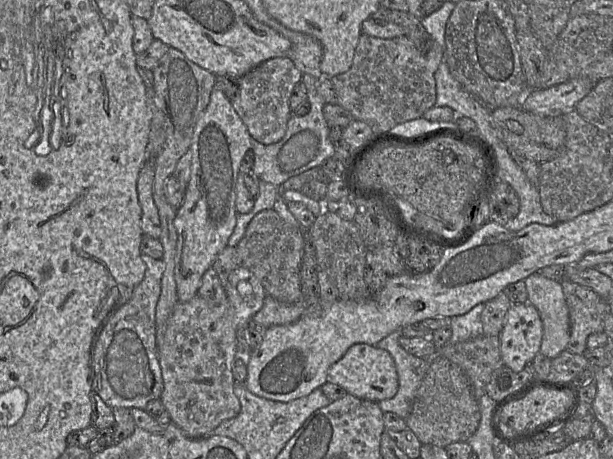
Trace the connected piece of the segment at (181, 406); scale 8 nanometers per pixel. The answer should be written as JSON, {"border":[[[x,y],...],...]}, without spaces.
{"border":[[[243,265],[233,270],[229,275],[225,292],[226,304],[210,304],[198,294],[189,301],[178,301],[168,319],[162,341],[159,344],[156,342],[163,378],[163,392],[160,399],[170,415],[171,422],[179,427],[186,437],[192,439],[212,435],[213,430],[222,422],[239,414],[241,405],[234,393],[236,381],[232,374],[233,361],[239,356],[237,331],[247,326],[262,308],[267,296],[259,279]]]}

